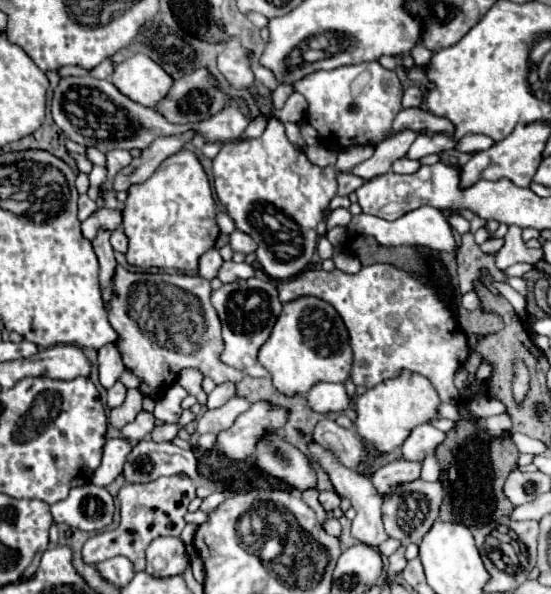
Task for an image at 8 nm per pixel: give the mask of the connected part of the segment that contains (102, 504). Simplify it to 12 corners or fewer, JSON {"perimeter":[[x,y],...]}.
{"perimeter":[[94,483],[52,505],[56,523],[102,531],[114,521],[112,495]]}

